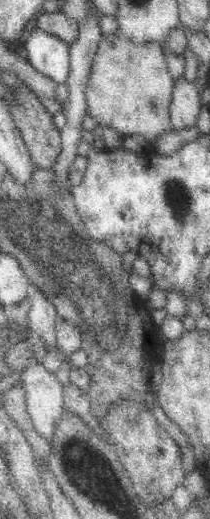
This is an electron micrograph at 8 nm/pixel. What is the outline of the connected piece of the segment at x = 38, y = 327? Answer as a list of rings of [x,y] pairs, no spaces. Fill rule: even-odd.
[[[31,285],[28,289],[27,299],[29,300],[29,311],[28,311],[28,329],[32,331],[33,337],[40,335],[45,347],[53,346],[57,352],[60,350],[56,346],[55,340],[55,321],[57,319],[56,309],[54,308],[53,302],[43,293],[36,285]]]

